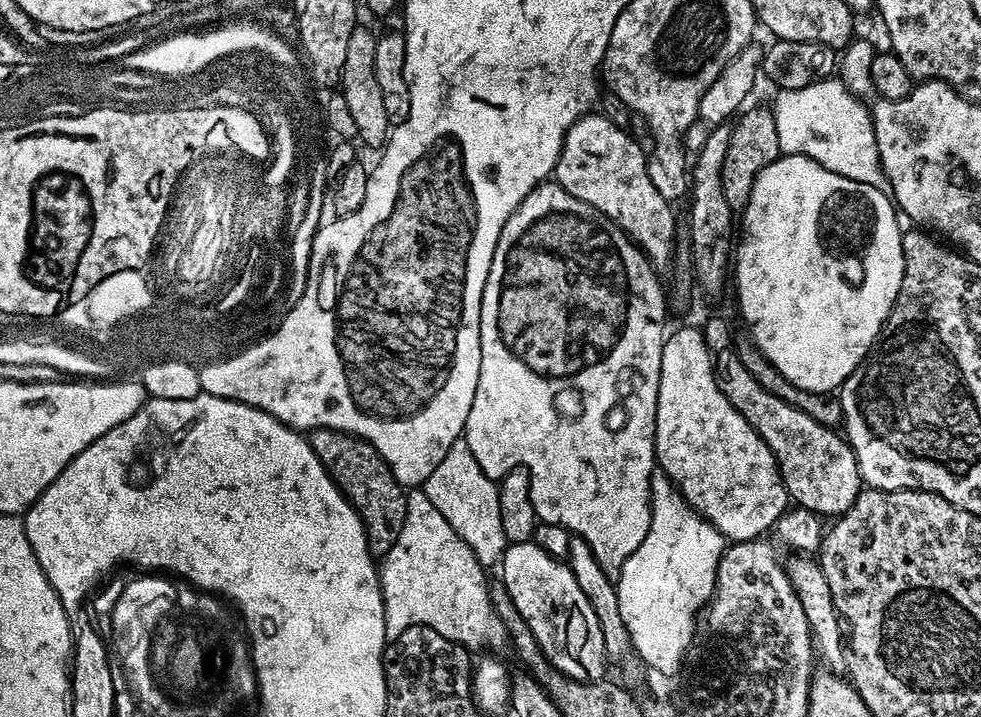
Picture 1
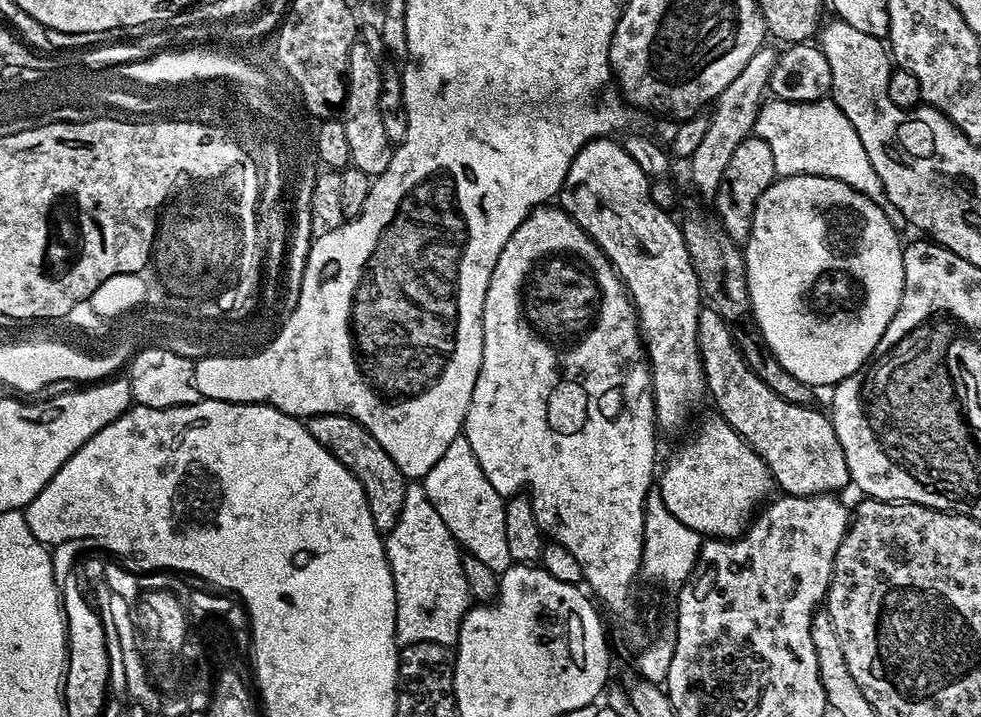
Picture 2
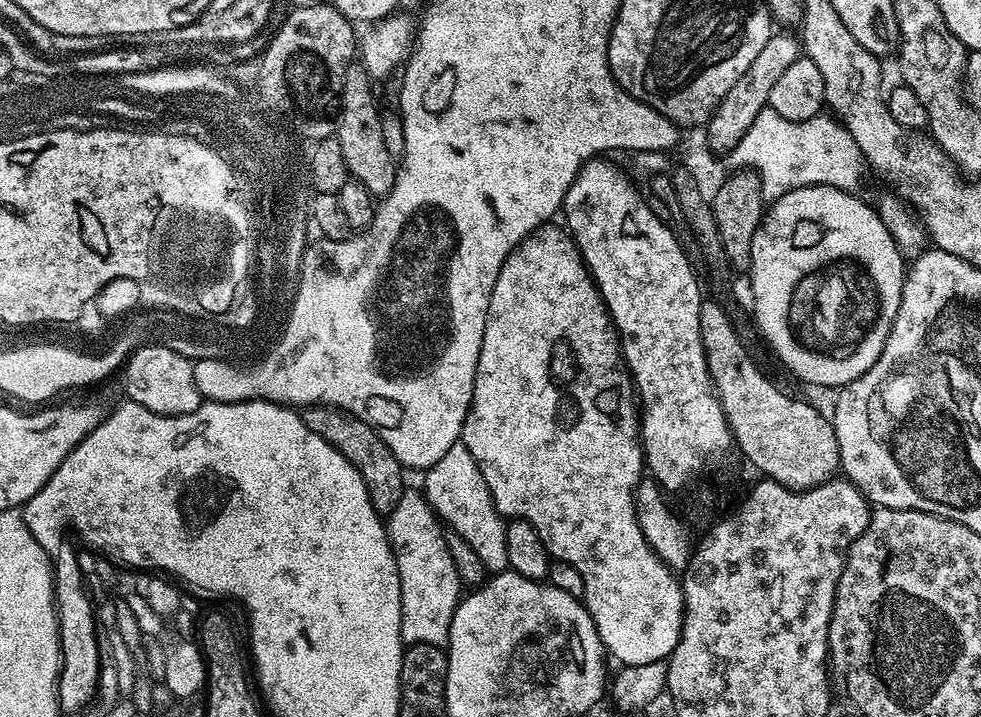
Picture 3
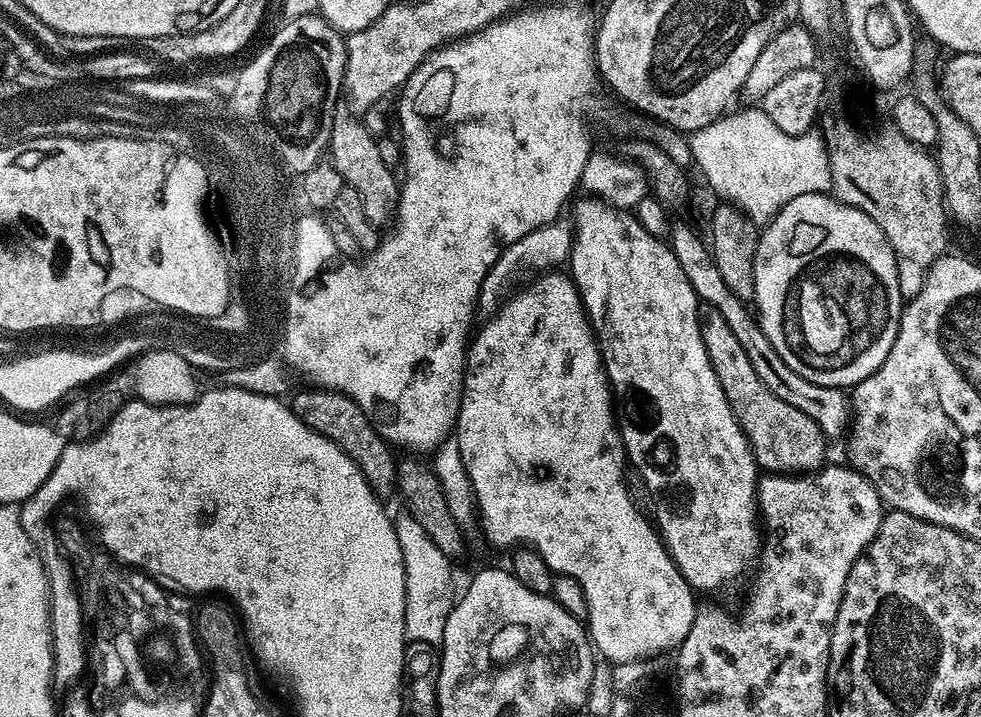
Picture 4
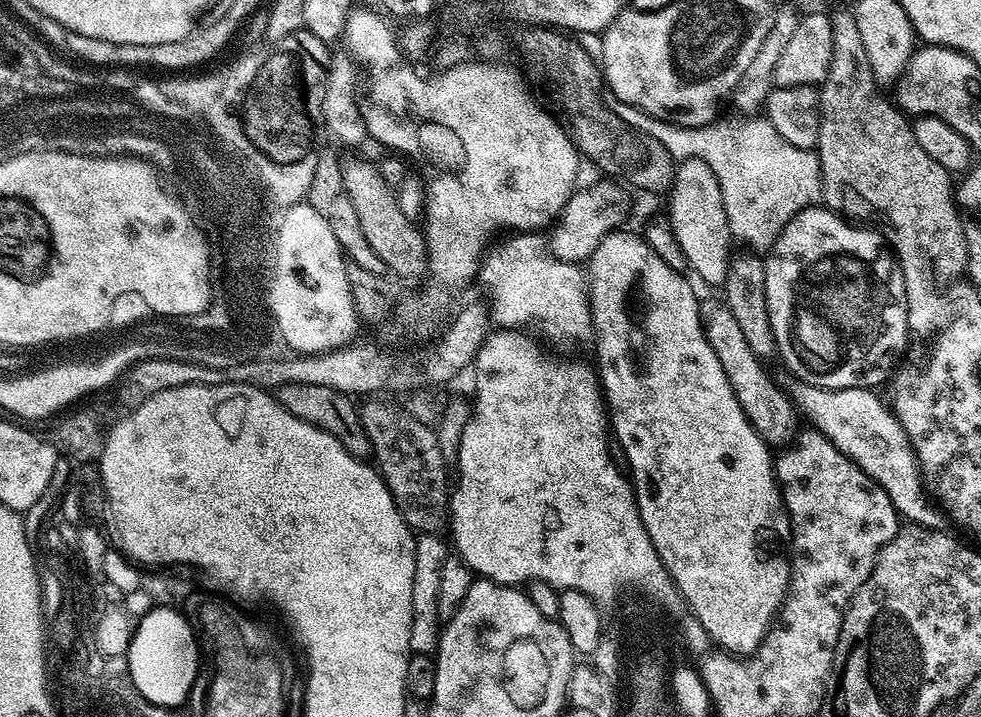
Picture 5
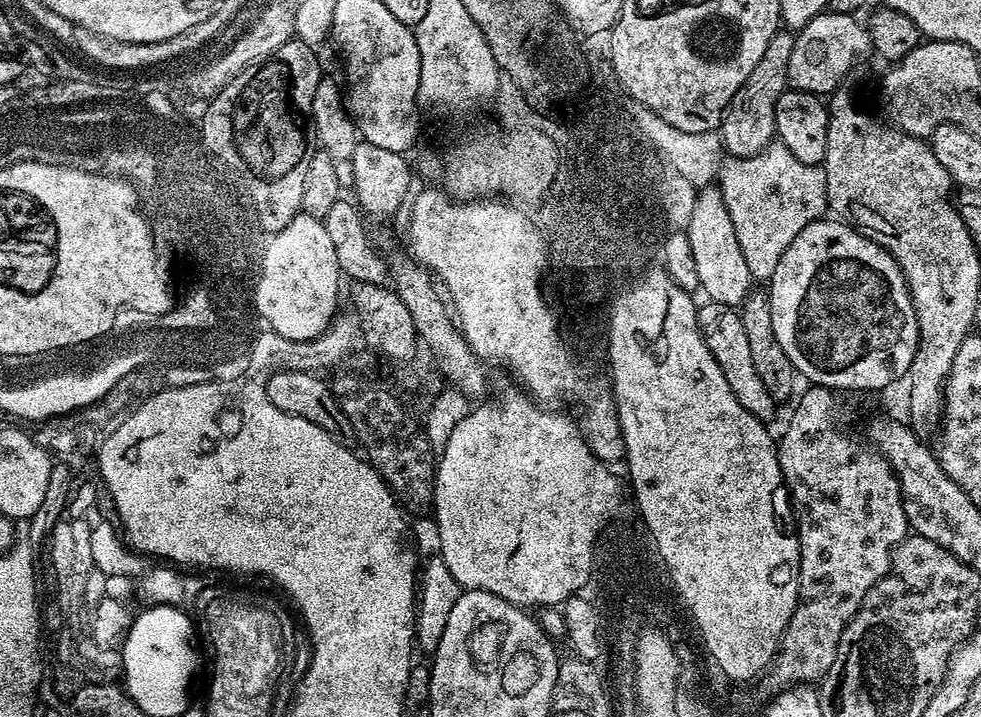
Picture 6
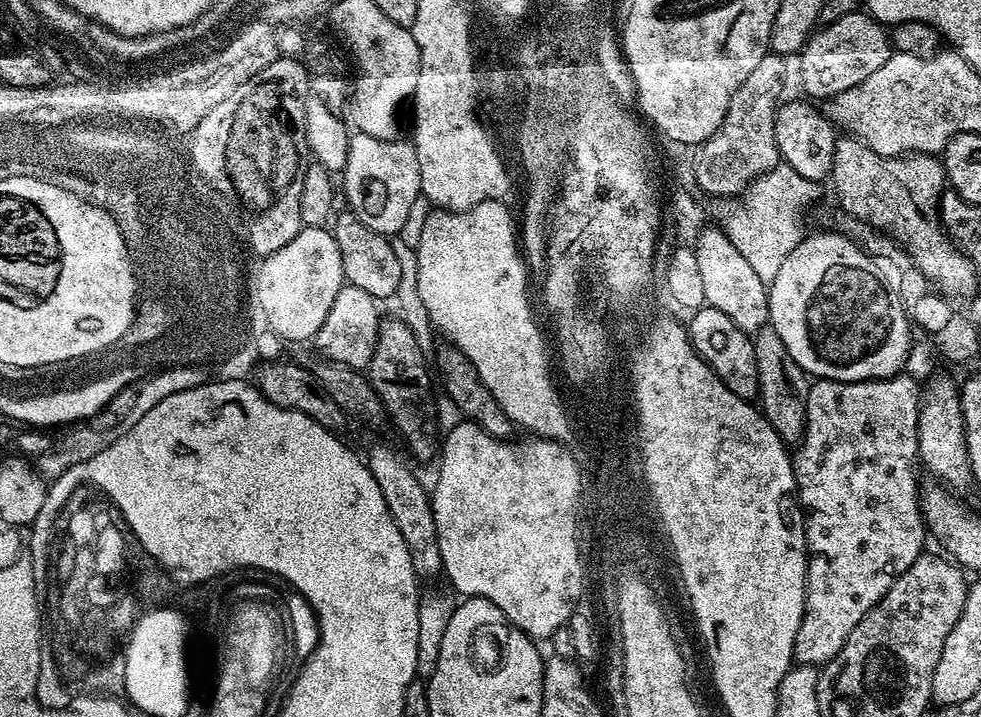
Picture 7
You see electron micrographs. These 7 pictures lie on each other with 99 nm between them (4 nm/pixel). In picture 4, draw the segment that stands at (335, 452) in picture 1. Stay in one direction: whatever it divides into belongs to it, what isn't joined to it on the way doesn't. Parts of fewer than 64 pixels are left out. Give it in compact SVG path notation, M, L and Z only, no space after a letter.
M310 386L292 396L290 411L301 422L310 426L318 434L322 434L328 440L335 440L336 445L346 453L358 466L358 470L366 478L366 482L372 487L372 491L381 498L387 498L396 492L396 465L397 457L392 457L393 445L389 444L380 435L366 413L344 392L336 392L333 388L321 388Z

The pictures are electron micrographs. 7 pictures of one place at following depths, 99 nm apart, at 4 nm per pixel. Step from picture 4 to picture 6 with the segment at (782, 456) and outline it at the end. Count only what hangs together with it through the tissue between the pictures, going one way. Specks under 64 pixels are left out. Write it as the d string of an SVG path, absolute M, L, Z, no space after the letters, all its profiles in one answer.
M704 302L696 309L696 321L710 354L714 354L714 362L718 362L722 374L726 374L726 382L730 382L730 390L734 390L734 398L738 398L741 406L754 414L754 418L771 421L771 416L778 411L778 405L770 390L766 390L766 382L758 378L758 370L754 370L750 341L746 339L746 330L742 327L739 311L730 304Z

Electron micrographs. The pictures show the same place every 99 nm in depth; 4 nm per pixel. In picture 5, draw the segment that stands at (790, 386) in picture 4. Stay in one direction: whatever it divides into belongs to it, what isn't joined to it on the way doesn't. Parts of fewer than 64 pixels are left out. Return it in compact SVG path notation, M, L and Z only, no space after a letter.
M795 381L794 387L788 390L788 397L797 413L811 423L815 431L820 432L828 439L840 453L848 460L852 460L863 470L865 477L877 487L886 490L887 496L894 505L897 515L900 515L909 523L922 525L924 528L943 527L943 511L931 502L927 496L920 479L919 464L913 454L913 448L909 442L909 436L898 422L895 413L876 396L876 392L869 388L822 388L804 381Z

